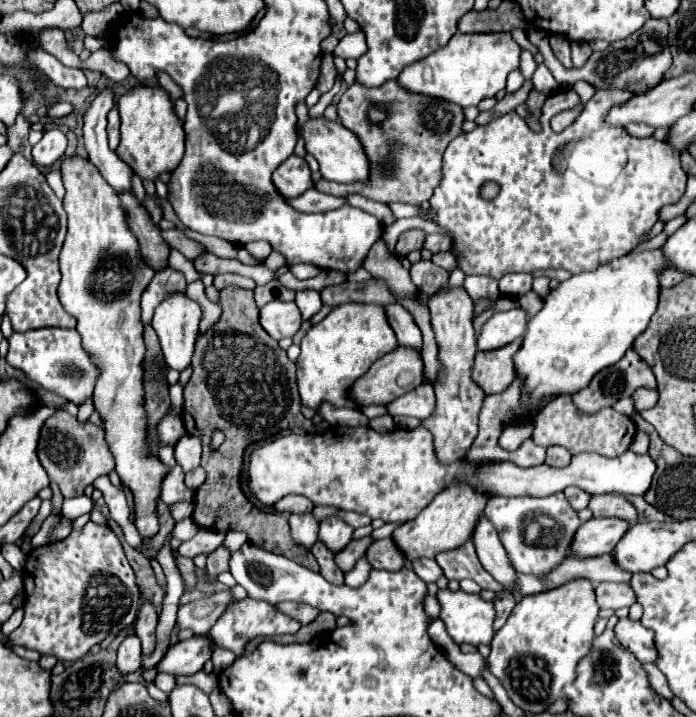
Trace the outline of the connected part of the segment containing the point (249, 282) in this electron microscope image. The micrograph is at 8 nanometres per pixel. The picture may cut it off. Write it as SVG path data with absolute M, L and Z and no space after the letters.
M226 273L220 274L220 276L216 276L216 278L214 278L214 286L216 286L218 290L222 290L224 286L228 285L234 285L251 290L256 287L254 280L239 274Z

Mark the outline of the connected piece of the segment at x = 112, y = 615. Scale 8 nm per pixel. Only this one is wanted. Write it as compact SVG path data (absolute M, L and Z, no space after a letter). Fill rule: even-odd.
M88 522L84 528L72 530L72 534L64 540L34 548L26 558L22 578L24 620L8 638L12 644L38 650L40 654L52 654L62 662L82 658L94 644L100 644L110 632L118 632L124 626L132 624L138 612L140 590L136 586L134 572L126 560L120 540L104 524Z

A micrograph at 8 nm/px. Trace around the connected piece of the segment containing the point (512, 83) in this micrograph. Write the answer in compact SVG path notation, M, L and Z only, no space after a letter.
M516 68L516 70L512 70L512 74L508 74L506 92L514 92L514 90L518 90L522 84L524 84L524 76L522 76L520 68Z

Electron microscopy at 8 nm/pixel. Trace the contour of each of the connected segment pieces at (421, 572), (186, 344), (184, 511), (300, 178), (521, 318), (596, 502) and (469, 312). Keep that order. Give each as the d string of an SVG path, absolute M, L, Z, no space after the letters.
M430 558L414 560L414 562L412 562L412 570L414 570L416 576L422 578L426 584L436 582L436 580L442 576L442 570L440 570L440 566L436 564L436 560L430 560Z
M172 292L160 302L160 306L156 306L156 312L152 318L152 328L156 330L156 334L160 338L164 362L168 364L168 368L176 368L182 372L190 364L190 358L194 354L194 344L196 344L196 338L200 332L200 320L202 320L200 304L194 302L192 298L188 298L184 292Z
M176 502L176 504L170 504L170 514L174 520L184 520L184 518L190 518L193 513L193 502Z
M292 154L276 168L276 172L272 174L272 182L284 198L300 196L304 190L314 186L306 160L296 154Z
M512 308L508 312L496 312L484 326L478 338L478 350L494 350L502 348L524 336L528 324L528 316L520 308Z
M600 494L594 496L588 504L588 508L594 512L594 518L620 518L630 524L638 522L636 508L620 494Z
M462 288L442 290L428 300L432 330L438 344L438 362L440 370L436 380L432 382L436 392L436 408L434 412L422 420L422 426L428 428L436 438L436 456L440 462L454 462L464 454L478 434L478 412L480 412L484 392L472 382L470 368L476 354L476 340L472 328L474 304Z

